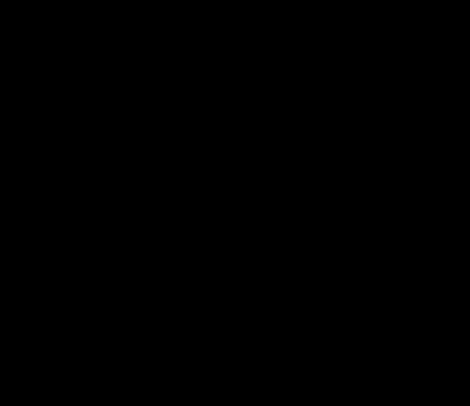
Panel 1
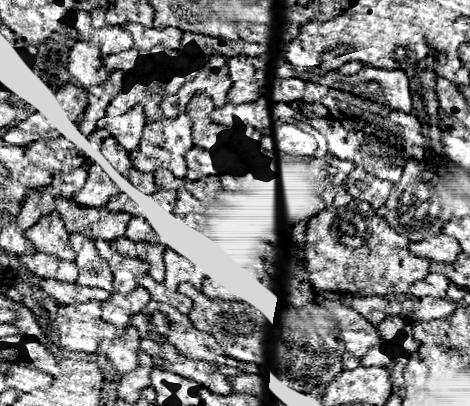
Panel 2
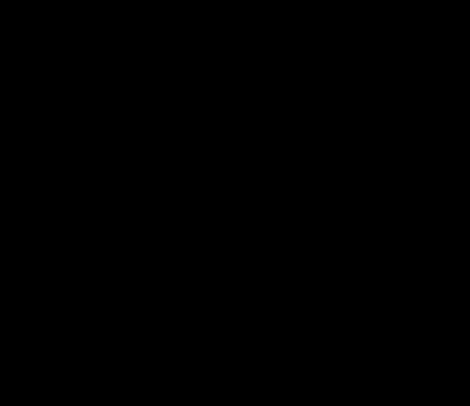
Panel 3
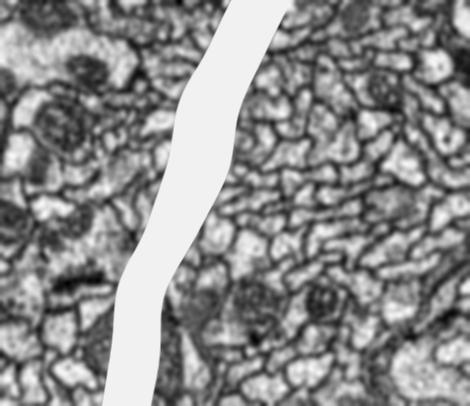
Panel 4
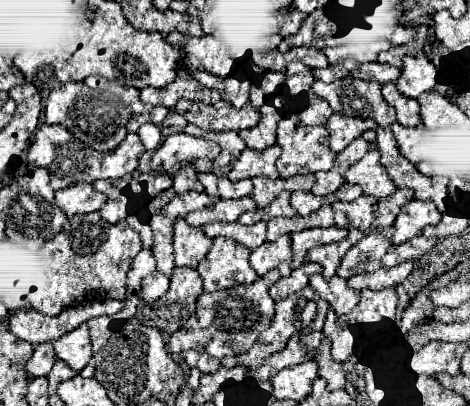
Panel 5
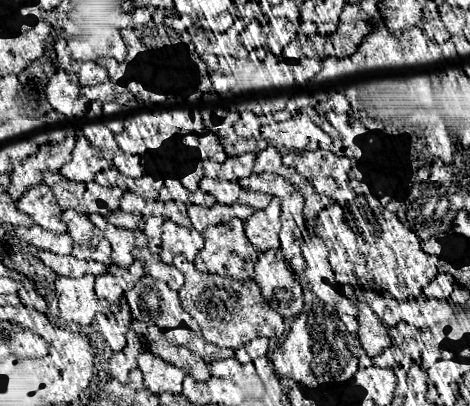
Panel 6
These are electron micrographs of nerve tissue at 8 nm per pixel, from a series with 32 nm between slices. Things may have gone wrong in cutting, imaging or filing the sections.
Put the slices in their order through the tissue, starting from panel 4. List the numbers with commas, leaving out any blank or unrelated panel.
4, 5, 6, 2

